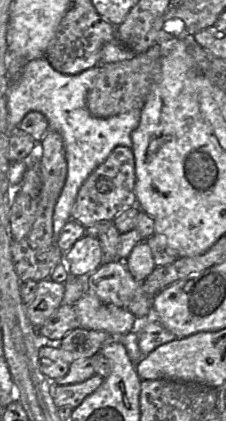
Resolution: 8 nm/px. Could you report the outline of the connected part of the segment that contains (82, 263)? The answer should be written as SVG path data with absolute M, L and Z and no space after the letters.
M85 234L74 243L69 251L64 253L64 261L70 276L89 276L104 262L99 239Z

